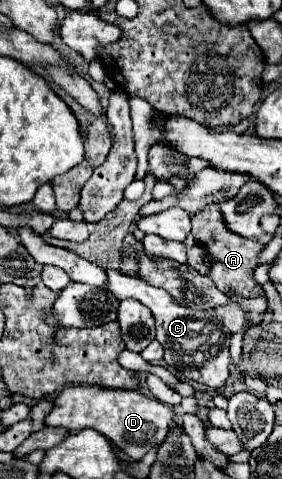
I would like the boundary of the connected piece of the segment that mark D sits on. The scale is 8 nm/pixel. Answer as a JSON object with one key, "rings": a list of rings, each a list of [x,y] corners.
{"rings":[[[74,385],[74,387],[64,387],[52,403],[54,407],[48,413],[44,425],[62,427],[68,431],[94,429],[104,437],[108,437],[122,453],[126,453],[134,461],[140,461],[150,449],[156,449],[166,439],[174,417],[174,409],[170,405],[158,403],[130,389]]]}

